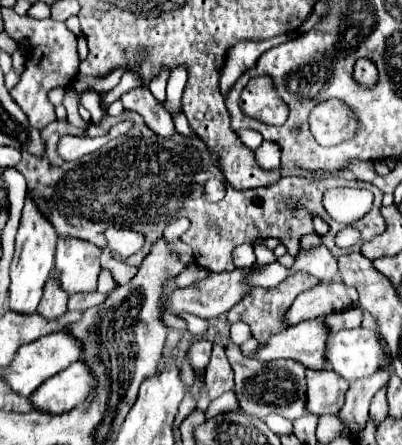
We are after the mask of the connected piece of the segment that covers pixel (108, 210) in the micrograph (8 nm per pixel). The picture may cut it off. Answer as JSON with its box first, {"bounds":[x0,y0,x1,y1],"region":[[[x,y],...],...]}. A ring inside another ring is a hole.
{"bounds":[16,112,384,272],"region":[[[128,112],[122,116],[104,116],[100,124],[88,122],[88,128],[76,128],[68,120],[56,120],[48,124],[42,130],[42,138],[46,140],[46,154],[42,158],[36,158],[28,152],[22,154],[20,164],[16,166],[18,172],[24,174],[28,188],[34,192],[34,200],[40,206],[40,210],[46,214],[46,218],[54,224],[58,236],[74,236],[88,240],[96,244],[98,248],[106,248],[104,230],[108,226],[116,228],[130,228],[136,232],[142,232],[146,236],[146,244],[140,252],[134,256],[122,260],[132,266],[140,266],[144,256],[152,250],[152,244],[162,236],[162,230],[178,220],[188,218],[190,228],[182,236],[182,242],[190,244],[194,250],[194,262],[202,268],[208,268],[210,272],[230,272],[234,268],[232,264],[232,250],[240,244],[254,244],[258,238],[292,238],[290,242],[282,242],[292,256],[298,256],[302,250],[298,244],[298,236],[304,234],[316,234],[312,228],[312,218],[320,216],[324,222],[328,222],[330,232],[320,236],[320,242],[328,248],[330,236],[338,232],[336,222],[330,224],[324,208],[322,208],[322,194],[326,188],[332,186],[354,186],[354,188],[368,188],[374,194],[374,206],[372,212],[368,212],[362,220],[354,222],[354,228],[362,232],[362,242],[372,240],[384,230],[384,218],[380,216],[383,192],[378,192],[374,184],[360,182],[360,180],[344,180],[344,178],[306,178],[306,176],[284,176],[280,182],[262,186],[262,188],[248,188],[248,190],[236,190],[230,184],[226,186],[226,196],[218,204],[206,204],[202,186],[208,178],[220,178],[224,180],[222,172],[218,170],[218,160],[212,156],[212,152],[204,146],[204,140],[200,136],[184,136],[174,132],[172,136],[164,138],[156,132],[152,132],[140,114]],[[122,118],[134,118],[134,128],[130,134],[120,136],[106,146],[102,146],[98,152],[88,154],[86,158],[78,162],[66,162],[58,154],[58,138],[64,134],[78,134],[84,136],[84,132],[98,132],[108,134],[110,126],[116,124]],[[280,202],[294,202],[296,212],[280,212]]]}

